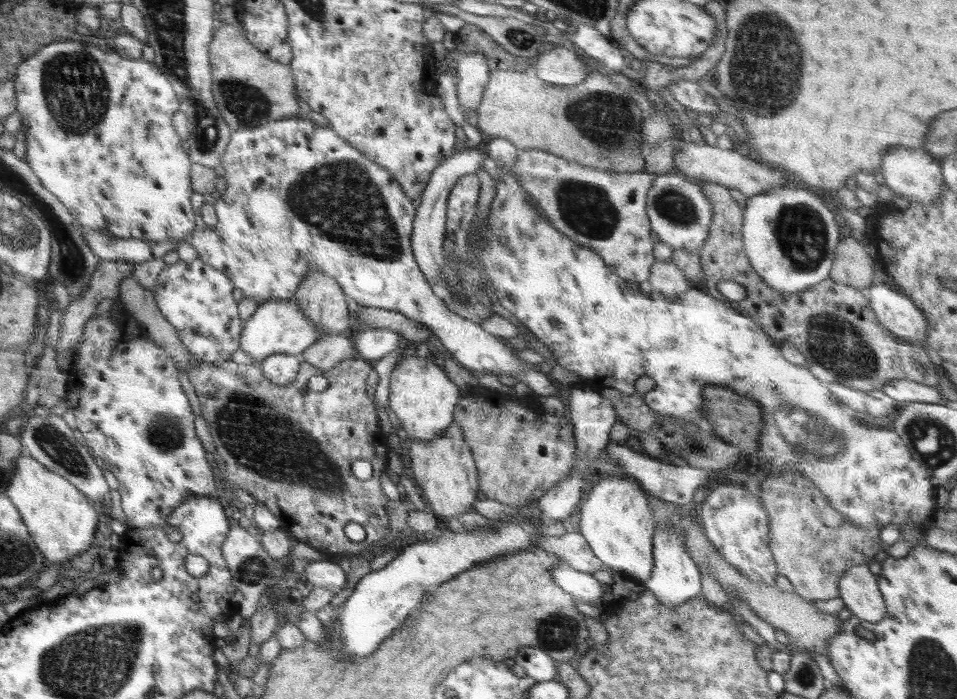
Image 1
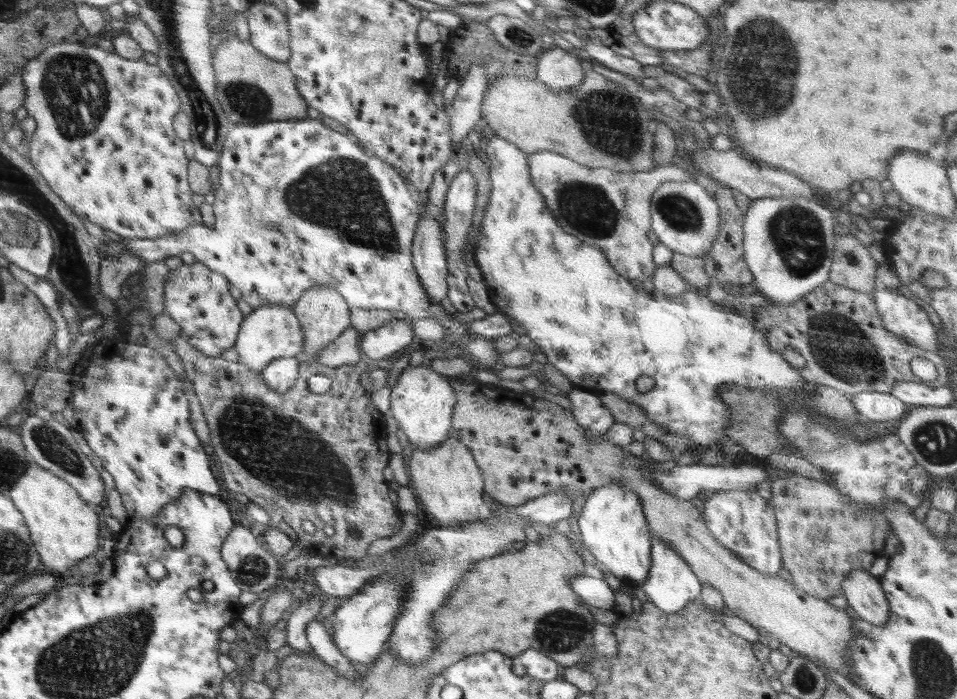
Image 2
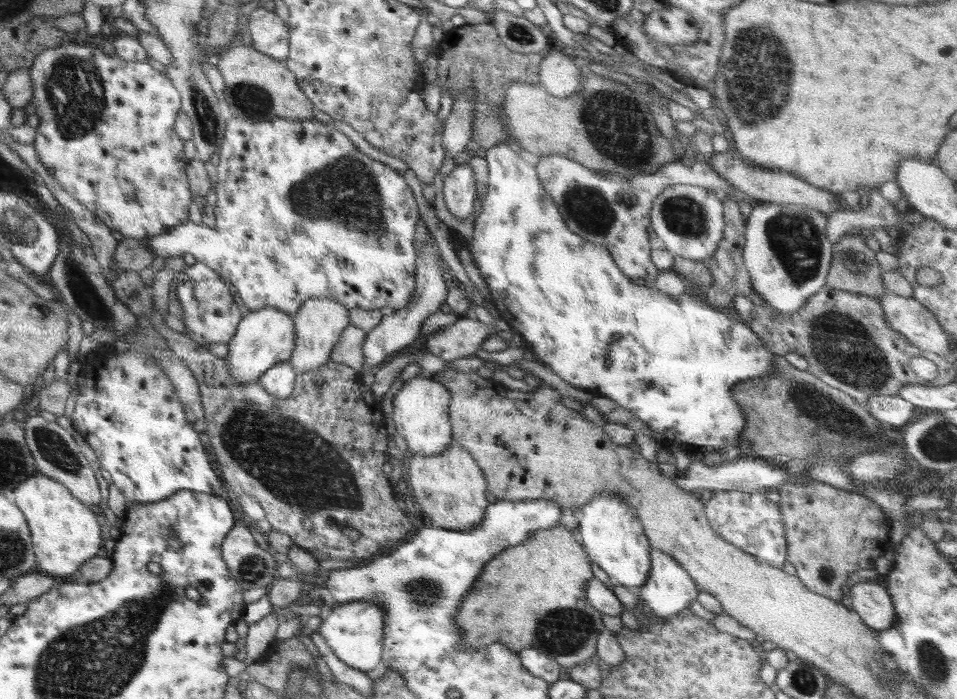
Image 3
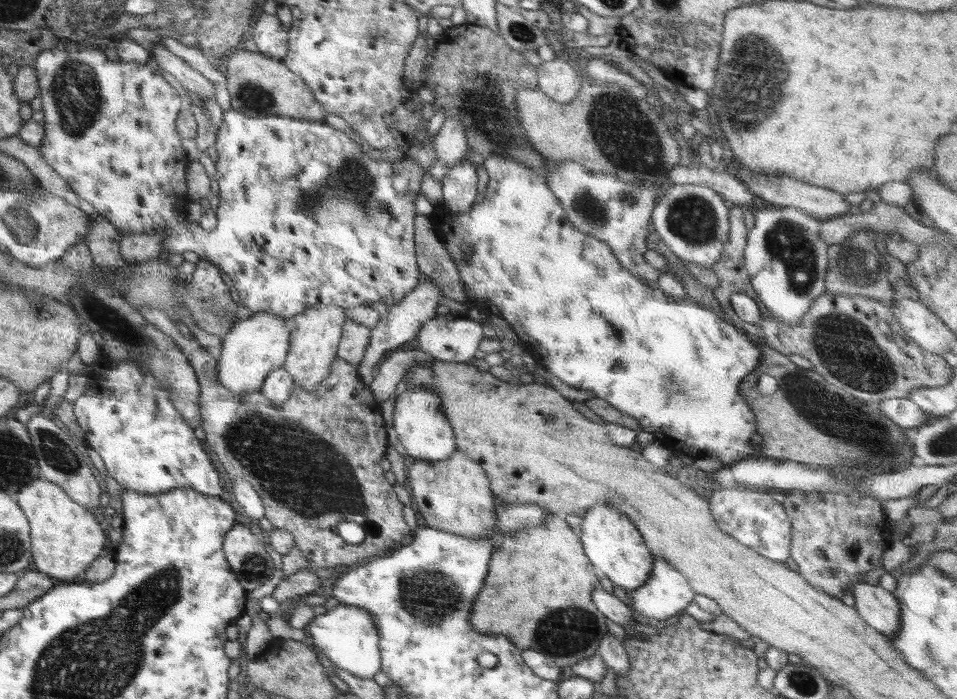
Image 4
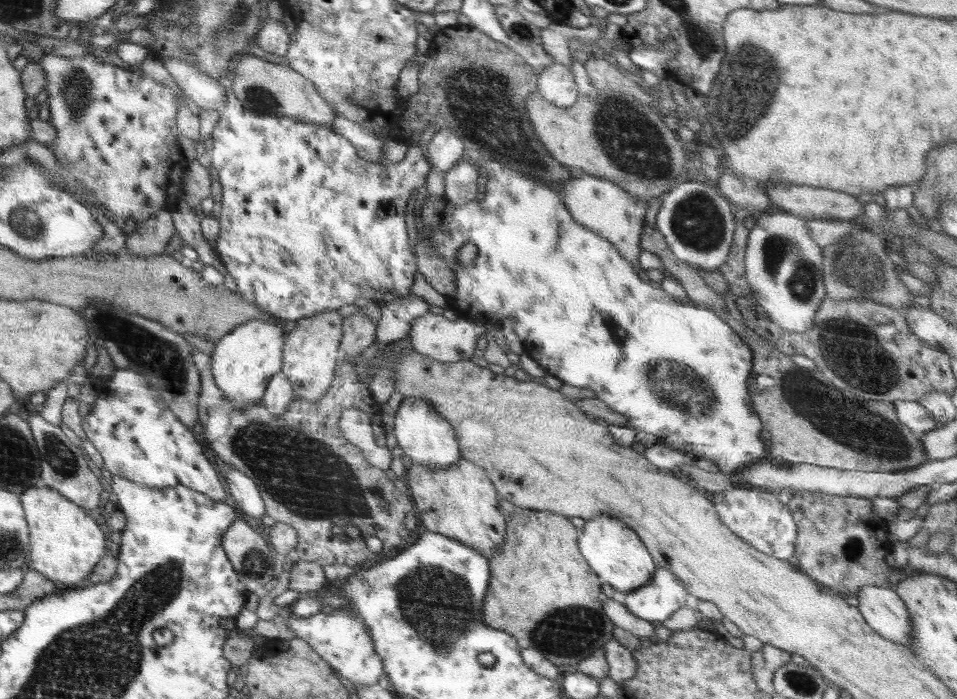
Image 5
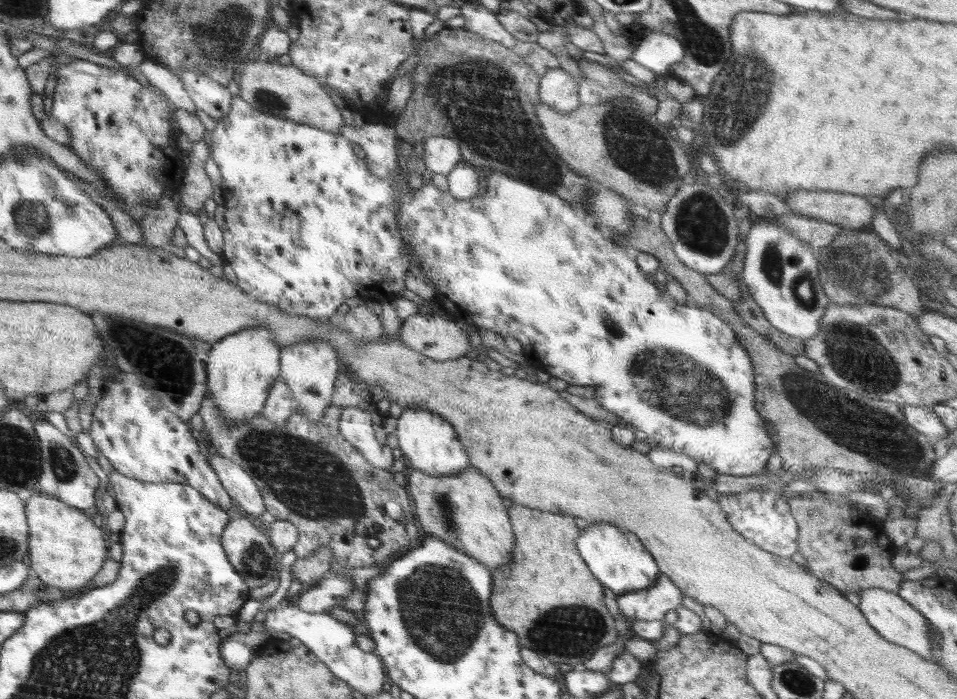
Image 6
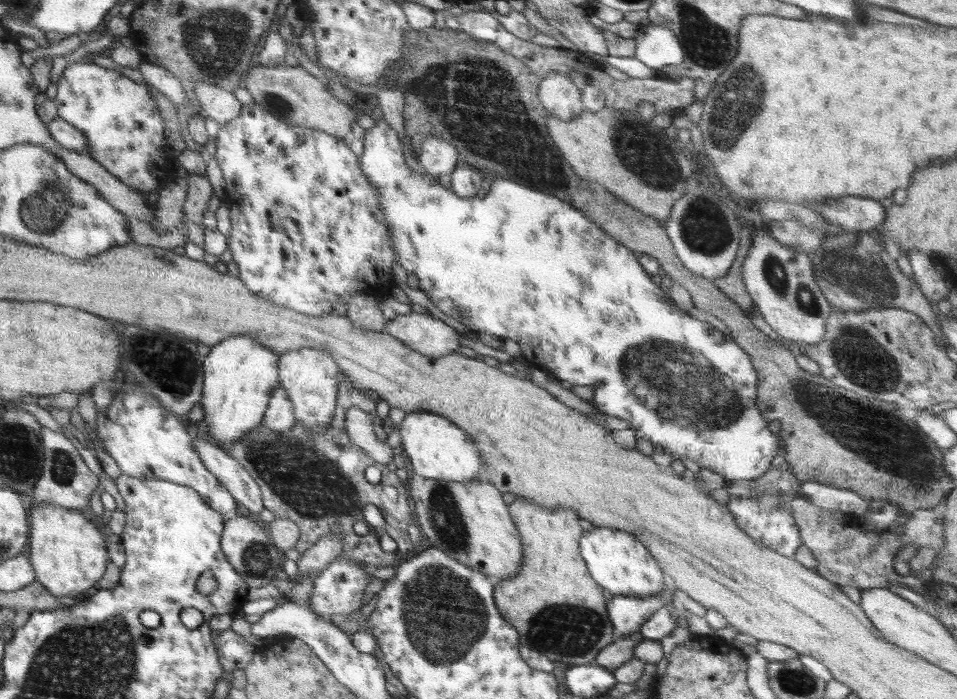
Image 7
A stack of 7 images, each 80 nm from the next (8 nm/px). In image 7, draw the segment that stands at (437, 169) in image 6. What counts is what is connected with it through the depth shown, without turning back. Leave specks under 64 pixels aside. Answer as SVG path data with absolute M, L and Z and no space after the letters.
M428 137L416 152L417 164L423 166L430 175L440 176L441 174L451 174L451 172L460 164L457 150L443 138Z

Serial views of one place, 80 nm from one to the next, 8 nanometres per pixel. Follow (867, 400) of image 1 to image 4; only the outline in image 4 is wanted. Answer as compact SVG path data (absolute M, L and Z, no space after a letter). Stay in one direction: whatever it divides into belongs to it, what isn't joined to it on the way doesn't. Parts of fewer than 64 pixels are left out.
M885 398L882 402L877 402L876 406L880 407L880 413L886 418L890 418L894 424L916 430L924 424L928 424L930 415L914 402L904 398Z

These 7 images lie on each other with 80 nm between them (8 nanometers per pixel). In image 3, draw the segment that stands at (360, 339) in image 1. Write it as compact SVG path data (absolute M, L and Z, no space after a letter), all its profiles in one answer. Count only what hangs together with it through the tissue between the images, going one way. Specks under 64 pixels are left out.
M430 241L423 247L415 247L417 257L415 260L415 289L411 294L412 298L408 301L407 307L400 310L396 309L396 313L387 317L383 316L380 324L367 332L365 341L363 342L363 370L362 382L364 385L370 386L373 382L373 373L371 368L376 367L378 364L392 358L398 354L399 350L412 344L418 335L425 320L439 310L439 306L447 299L447 284L442 276L441 255L435 244Z

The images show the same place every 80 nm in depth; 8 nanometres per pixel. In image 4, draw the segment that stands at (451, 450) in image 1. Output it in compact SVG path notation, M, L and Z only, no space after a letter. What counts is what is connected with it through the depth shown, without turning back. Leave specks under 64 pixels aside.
M456 451L451 457L431 462L416 458L408 473L407 488L422 525L474 540L497 533L497 507L490 480L468 455Z

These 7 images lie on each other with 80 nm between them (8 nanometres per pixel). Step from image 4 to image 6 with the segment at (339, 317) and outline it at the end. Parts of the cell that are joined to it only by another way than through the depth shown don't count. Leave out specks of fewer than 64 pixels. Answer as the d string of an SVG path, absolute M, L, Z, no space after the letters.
M300 338L306 343L289 344L282 347L282 376L281 379L289 386L292 398L297 405L297 411L304 414L308 420L322 418L330 408L337 376L342 369L338 350L332 343L324 340Z

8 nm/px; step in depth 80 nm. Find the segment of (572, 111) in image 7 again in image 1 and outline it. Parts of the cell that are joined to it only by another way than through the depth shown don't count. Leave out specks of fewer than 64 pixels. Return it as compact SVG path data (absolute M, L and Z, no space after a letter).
M555 45L549 52L536 56L533 73L544 82L556 86L570 86L580 84L589 71L578 54L566 47Z

